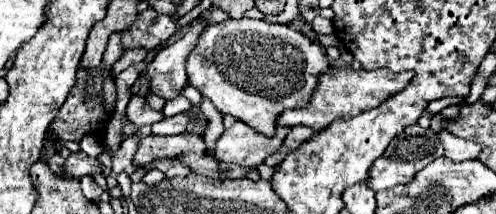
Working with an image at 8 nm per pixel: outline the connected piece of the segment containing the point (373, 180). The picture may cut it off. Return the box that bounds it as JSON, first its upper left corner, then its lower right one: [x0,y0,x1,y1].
[368,125,444,191]

